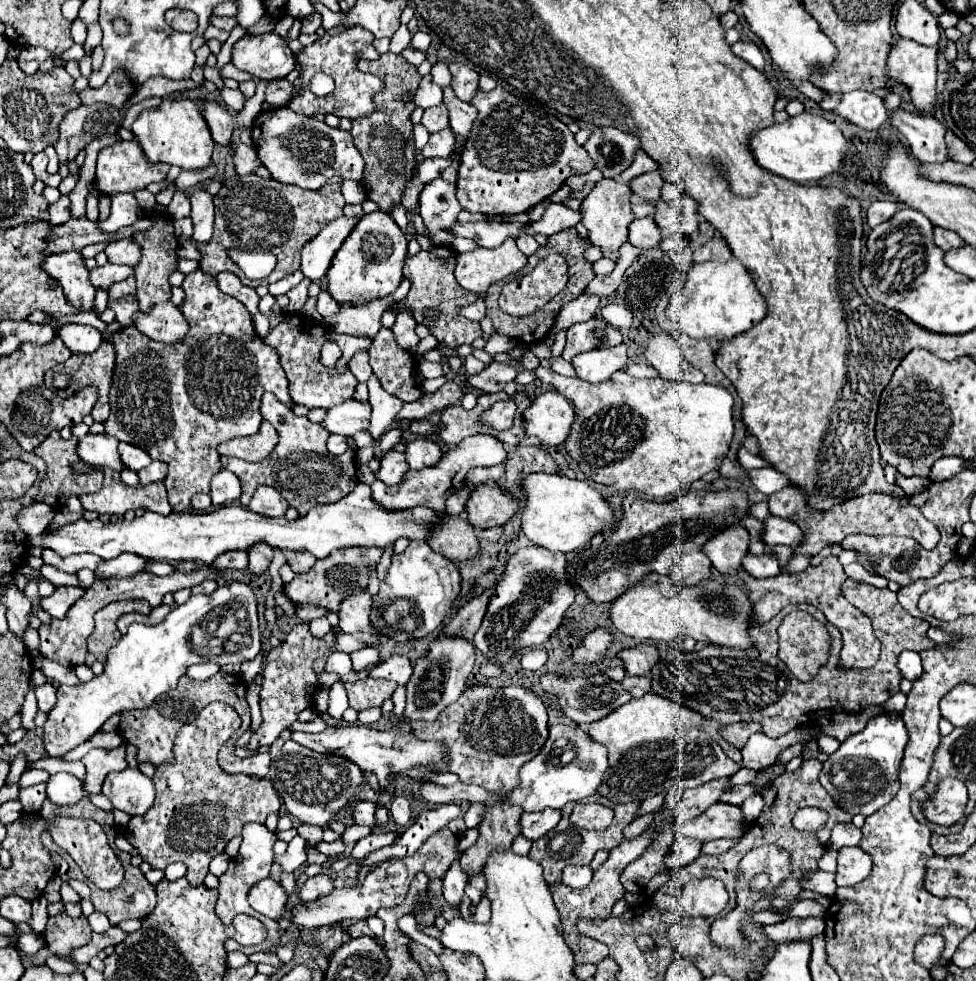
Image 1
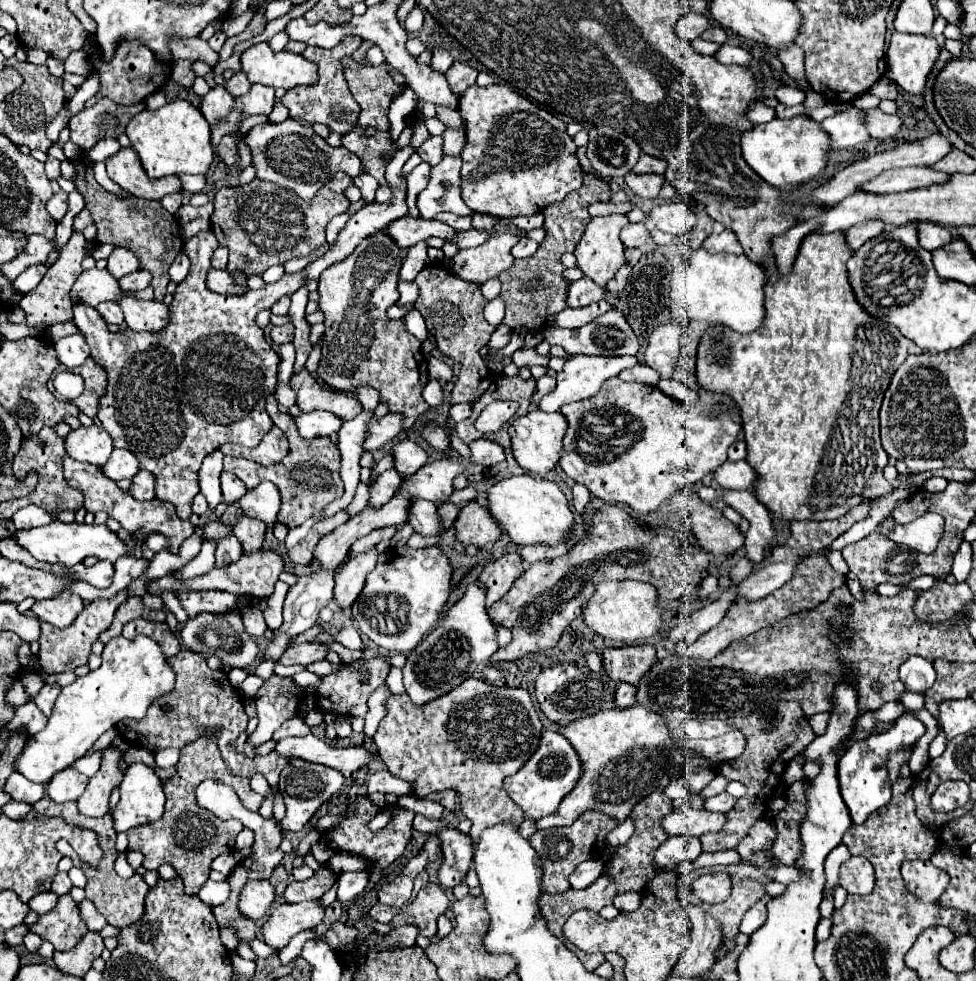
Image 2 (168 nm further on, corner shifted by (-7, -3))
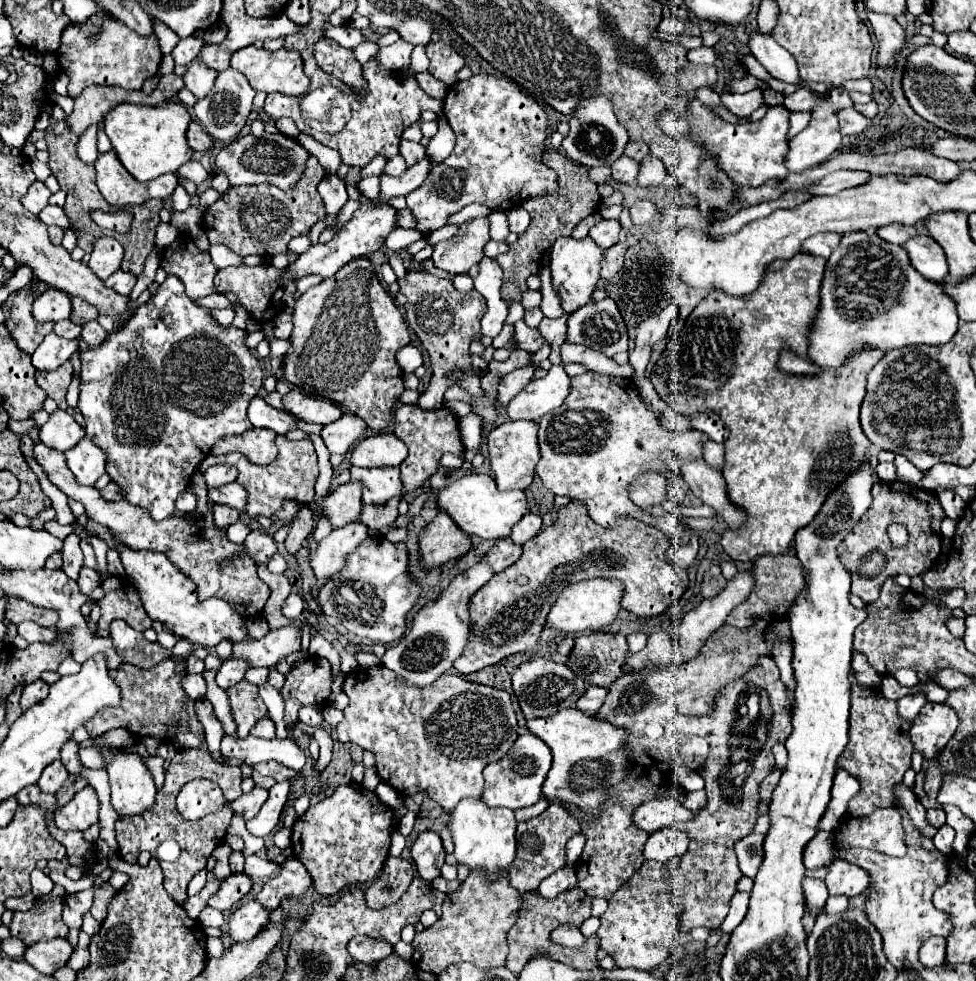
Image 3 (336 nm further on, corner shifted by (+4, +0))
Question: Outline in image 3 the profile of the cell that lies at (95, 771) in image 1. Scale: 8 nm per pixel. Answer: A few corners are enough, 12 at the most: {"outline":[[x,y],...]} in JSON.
{"outline":[[93,786],[55,812],[61,830],[87,830],[99,818]]}

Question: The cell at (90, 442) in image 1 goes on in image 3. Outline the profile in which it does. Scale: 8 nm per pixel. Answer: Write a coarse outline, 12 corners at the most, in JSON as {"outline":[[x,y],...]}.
{"outline":[[65,410],[41,426],[39,440],[67,452],[87,436]]}

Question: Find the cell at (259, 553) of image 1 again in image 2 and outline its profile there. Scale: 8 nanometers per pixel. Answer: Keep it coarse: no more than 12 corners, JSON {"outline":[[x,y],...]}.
{"outline":[[242,515],[232,533],[244,551],[262,549],[266,525]]}

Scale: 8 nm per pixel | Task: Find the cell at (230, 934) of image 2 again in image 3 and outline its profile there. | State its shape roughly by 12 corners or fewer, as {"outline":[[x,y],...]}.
{"outline":[[231,874],[223,880],[209,906],[231,912],[251,888],[247,874]]}

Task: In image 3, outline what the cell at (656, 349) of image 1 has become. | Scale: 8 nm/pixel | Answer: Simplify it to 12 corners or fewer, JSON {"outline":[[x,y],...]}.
{"outline":[[677,304],[637,326],[635,344],[655,346],[677,316]]}

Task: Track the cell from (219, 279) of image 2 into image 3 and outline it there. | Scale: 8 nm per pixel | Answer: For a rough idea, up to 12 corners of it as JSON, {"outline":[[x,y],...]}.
{"outline":[[191,236],[165,248],[161,266],[189,298],[215,292],[217,268]]}

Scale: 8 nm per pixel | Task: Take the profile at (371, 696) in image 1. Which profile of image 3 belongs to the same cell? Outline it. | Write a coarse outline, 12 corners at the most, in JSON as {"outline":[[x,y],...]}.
{"outline":[[329,660],[291,668],[281,694],[285,724],[301,706],[327,706]]}

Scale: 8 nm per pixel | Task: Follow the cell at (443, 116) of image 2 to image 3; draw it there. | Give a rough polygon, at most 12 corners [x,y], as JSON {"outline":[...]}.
{"outline":[[429,72],[415,74],[427,96],[443,98],[447,86]]}

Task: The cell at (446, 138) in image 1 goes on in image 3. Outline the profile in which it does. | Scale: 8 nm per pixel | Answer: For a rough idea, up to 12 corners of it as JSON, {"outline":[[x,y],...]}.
{"outline":[[403,140],[401,156],[409,166],[425,158],[425,146]]}

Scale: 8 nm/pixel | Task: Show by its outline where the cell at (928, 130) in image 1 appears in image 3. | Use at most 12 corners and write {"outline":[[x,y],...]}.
{"outline":[[853,106],[839,112],[843,136],[861,134],[871,126],[871,118]]}

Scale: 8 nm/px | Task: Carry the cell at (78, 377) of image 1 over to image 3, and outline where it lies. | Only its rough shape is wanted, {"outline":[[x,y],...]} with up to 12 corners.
{"outline":[[67,360],[57,370],[37,371],[36,382],[67,410],[65,398],[73,376]]}

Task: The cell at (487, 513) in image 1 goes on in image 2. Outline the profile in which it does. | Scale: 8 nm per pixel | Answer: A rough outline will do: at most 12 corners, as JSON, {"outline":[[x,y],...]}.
{"outline":[[470,501],[454,521],[456,539],[468,547],[498,541],[486,507]]}

